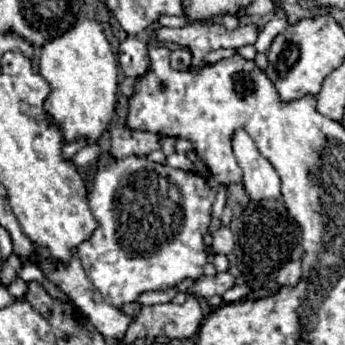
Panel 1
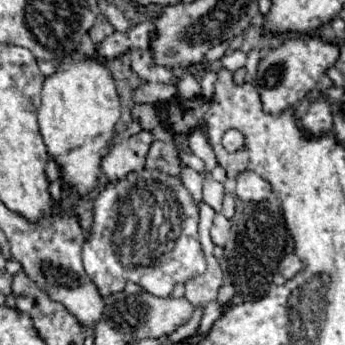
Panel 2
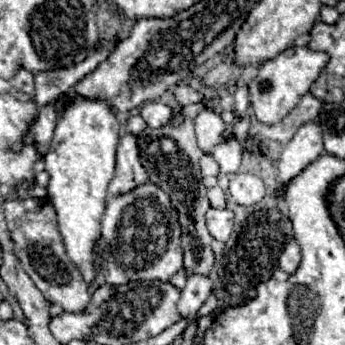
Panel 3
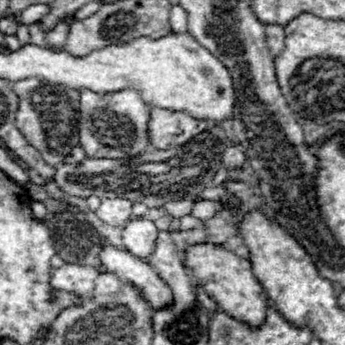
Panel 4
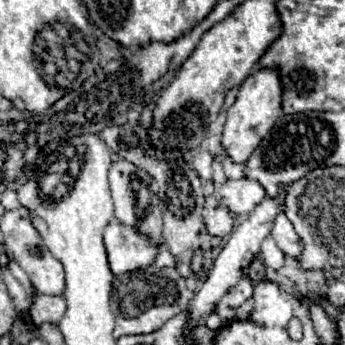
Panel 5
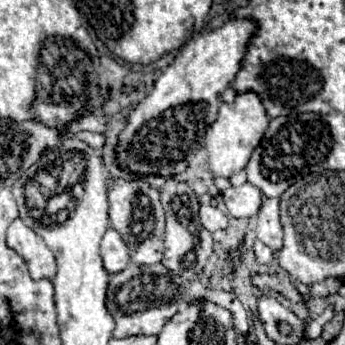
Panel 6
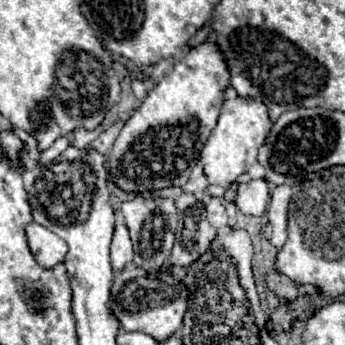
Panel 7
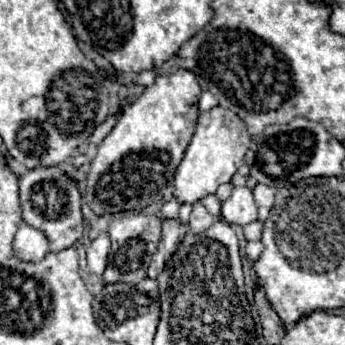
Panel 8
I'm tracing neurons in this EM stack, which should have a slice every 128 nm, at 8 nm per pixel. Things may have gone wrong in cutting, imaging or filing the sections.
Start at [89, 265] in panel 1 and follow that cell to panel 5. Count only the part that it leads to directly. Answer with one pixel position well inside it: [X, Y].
[127, 253]

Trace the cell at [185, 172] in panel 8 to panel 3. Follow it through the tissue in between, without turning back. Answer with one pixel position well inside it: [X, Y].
[281, 82]

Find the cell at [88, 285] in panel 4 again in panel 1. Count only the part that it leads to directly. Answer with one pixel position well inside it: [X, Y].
[290, 274]

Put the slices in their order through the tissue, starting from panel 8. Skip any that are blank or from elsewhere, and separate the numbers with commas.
8, 7, 6, 5, 4, 3, 2, 1

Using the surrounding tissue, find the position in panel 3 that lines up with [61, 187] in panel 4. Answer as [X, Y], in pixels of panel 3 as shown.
[208, 279]

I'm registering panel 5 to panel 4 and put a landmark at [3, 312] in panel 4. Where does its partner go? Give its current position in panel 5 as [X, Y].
[341, 313]

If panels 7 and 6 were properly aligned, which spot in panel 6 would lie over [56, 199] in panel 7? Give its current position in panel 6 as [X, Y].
[43, 203]

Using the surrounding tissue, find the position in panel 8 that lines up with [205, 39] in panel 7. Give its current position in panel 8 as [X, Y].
[194, 45]

